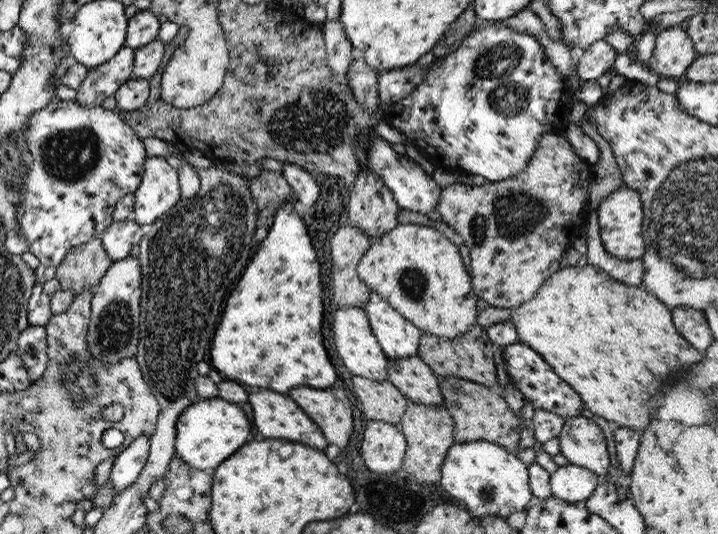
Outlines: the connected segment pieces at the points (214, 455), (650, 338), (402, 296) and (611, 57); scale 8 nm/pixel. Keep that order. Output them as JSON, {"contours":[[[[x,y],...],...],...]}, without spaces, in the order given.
{"contours":[[[[209,398],[197,404],[190,404],[179,414],[175,424],[175,455],[189,467],[211,473],[241,444],[245,444],[245,440],[251,434],[251,426],[241,408],[221,398]]],[[[592,264],[558,268],[529,297],[512,308],[511,324],[519,343],[526,344],[542,356],[561,380],[578,395],[592,415],[601,416],[617,426],[641,432],[649,414],[655,410],[653,396],[661,392],[661,384],[677,378],[683,366],[698,363],[702,352],[695,350],[673,327],[670,310],[655,295],[641,286],[627,286],[613,280]]],[[[399,224],[379,238],[369,238],[369,246],[356,264],[357,276],[394,308],[404,320],[414,324],[421,332],[429,333],[444,339],[453,339],[477,321],[479,310],[475,309],[478,300],[470,285],[457,246],[453,245],[438,230],[427,225]]],[[[603,40],[594,42],[576,55],[576,76],[587,81],[598,79],[607,70],[613,69],[612,65],[617,55],[607,42]]]]}

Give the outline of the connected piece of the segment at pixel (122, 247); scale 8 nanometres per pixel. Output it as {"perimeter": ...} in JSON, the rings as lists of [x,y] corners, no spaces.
{"perimeter":[[[127,218],[112,221],[99,237],[106,255],[112,261],[118,261],[129,255],[131,246],[138,244],[144,233],[144,228],[140,224]]]}

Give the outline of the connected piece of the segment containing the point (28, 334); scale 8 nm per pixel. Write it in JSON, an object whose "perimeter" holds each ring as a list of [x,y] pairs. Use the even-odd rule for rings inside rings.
{"perimeter":[[[28,324],[20,332],[13,352],[20,358],[20,362],[31,382],[38,379],[43,374],[47,362],[44,327]]]}

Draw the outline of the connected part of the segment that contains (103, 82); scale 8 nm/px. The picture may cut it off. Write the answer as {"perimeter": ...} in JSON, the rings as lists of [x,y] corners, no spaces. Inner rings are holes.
{"perimeter":[[[122,47],[113,58],[91,68],[75,91],[75,103],[81,107],[100,106],[101,102],[131,77],[134,50]]]}

